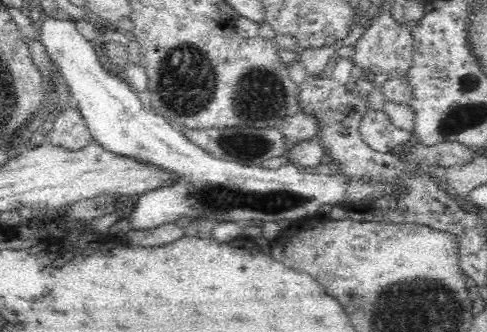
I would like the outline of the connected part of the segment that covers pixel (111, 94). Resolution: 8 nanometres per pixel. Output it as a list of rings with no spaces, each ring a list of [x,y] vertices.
[[[46,17],[45,22],[40,26],[38,39],[45,46],[56,69],[61,71],[70,92],[70,99],[81,112],[95,142],[98,142],[108,152],[139,160],[142,164],[159,166],[168,172],[175,172],[175,176],[177,176],[173,183],[168,186],[143,192],[139,196],[129,218],[132,230],[151,230],[164,224],[184,224],[201,218],[217,223],[239,222],[244,225],[276,223],[279,220],[285,220],[285,218],[292,222],[316,214],[322,204],[339,206],[340,203],[360,202],[368,197],[379,197],[394,192],[393,184],[375,178],[346,178],[341,174],[311,174],[309,171],[302,173],[300,168],[292,162],[288,162],[278,169],[267,169],[213,157],[189,138],[186,138],[178,128],[174,128],[163,116],[140,103],[136,92],[130,88],[126,81],[116,77],[116,75],[109,74],[98,59],[97,44],[86,40],[70,20],[56,20]]]

